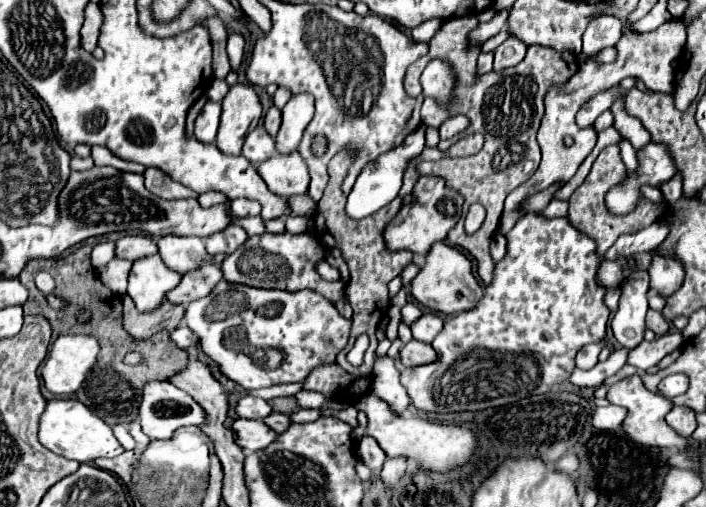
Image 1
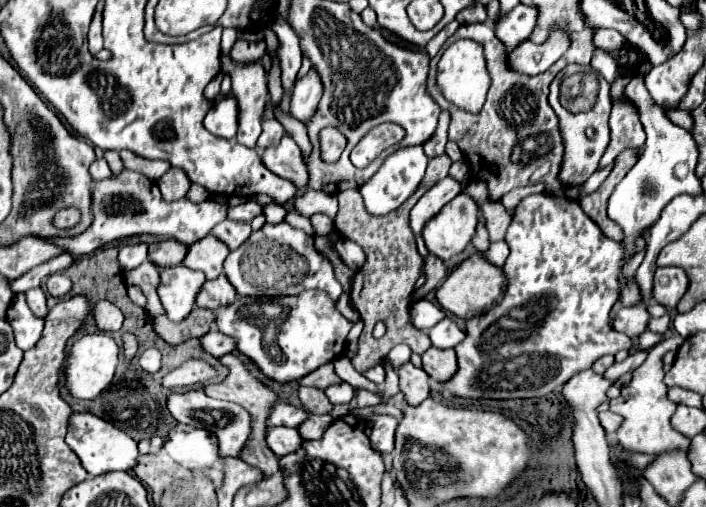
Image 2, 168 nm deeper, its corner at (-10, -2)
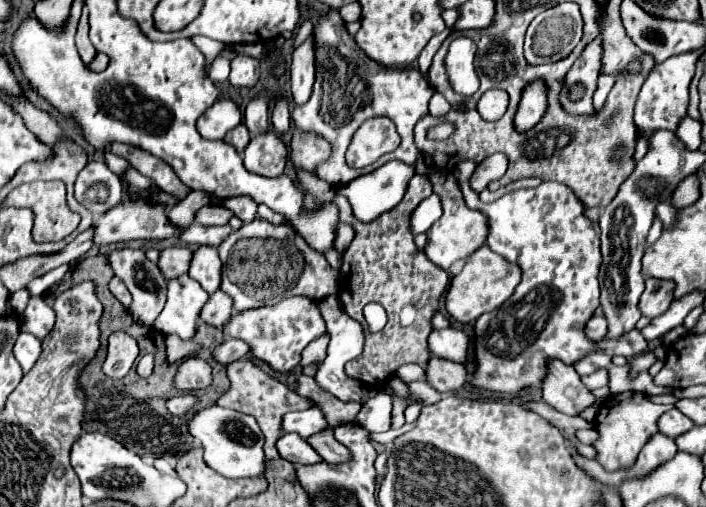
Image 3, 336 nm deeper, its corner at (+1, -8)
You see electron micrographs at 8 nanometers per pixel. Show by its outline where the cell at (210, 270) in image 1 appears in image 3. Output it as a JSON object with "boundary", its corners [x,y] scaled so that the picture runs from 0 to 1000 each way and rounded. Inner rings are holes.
{"boundary":[[[313,572],[302,576],[290,596],[290,607],[285,607],[285,631],[305,647],[313,647],[327,627],[327,619],[330,619],[330,592],[319,584],[319,576]]]}

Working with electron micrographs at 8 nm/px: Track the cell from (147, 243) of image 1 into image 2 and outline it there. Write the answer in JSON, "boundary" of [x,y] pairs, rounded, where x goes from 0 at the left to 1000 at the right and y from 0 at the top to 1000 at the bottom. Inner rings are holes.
{"boundary":[[[229,473],[212,485],[212,509],[227,525],[249,525],[263,509],[266,485],[252,473]]]}

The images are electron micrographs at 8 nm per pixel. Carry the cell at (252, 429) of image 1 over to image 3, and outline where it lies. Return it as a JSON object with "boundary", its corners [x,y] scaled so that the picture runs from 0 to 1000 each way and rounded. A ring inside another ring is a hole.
{"boundary":[[[398,856],[392,868],[392,892],[398,903],[415,915],[446,915],[455,911],[452,895],[432,872],[432,864],[421,856]]]}

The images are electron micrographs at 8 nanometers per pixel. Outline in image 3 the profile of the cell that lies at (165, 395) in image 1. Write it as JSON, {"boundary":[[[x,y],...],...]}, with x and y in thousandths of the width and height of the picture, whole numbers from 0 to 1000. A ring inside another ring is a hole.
{"boundary":[[[288,805],[276,813],[268,828],[271,860],[288,880],[290,888],[290,915],[302,923],[307,935],[319,943],[353,943],[370,939],[375,927],[375,899],[373,899],[373,856],[358,821],[324,809],[324,805]]]}

